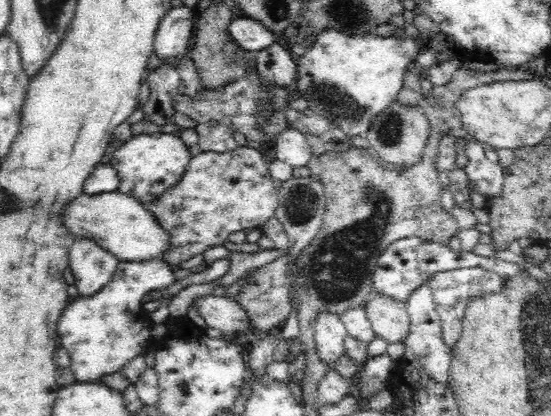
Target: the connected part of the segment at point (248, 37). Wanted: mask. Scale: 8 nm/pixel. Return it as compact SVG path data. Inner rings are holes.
M249 17L234 19L229 25L229 34L231 34L231 41L250 52L257 53L274 42L274 34L271 30Z

